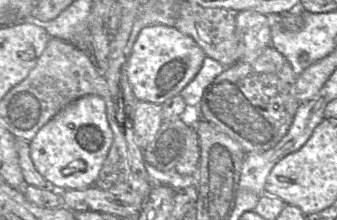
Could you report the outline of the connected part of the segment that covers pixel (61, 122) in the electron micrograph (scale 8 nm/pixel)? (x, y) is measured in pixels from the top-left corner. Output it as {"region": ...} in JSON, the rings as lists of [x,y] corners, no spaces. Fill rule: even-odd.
{"region":[[[86,95],[75,100],[55,115],[39,130],[29,142],[29,146],[30,156],[37,171],[45,178],[51,188],[56,191],[64,191],[68,189],[81,190],[94,186],[112,143],[113,132],[107,119],[105,100],[98,95]],[[75,160],[84,161],[85,169],[82,171],[74,170],[70,165]]]}

